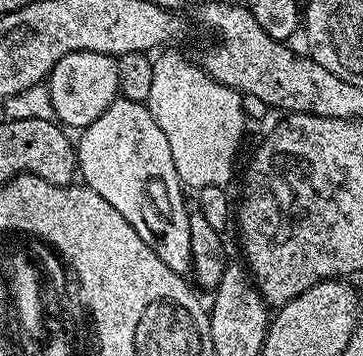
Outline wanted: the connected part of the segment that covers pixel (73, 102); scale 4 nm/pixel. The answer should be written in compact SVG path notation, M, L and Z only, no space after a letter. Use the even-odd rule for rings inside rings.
M73 51L51 68L49 74L49 92L54 120L71 131L82 131L93 119L97 119L115 101L119 93L117 79L117 60L97 51Z

